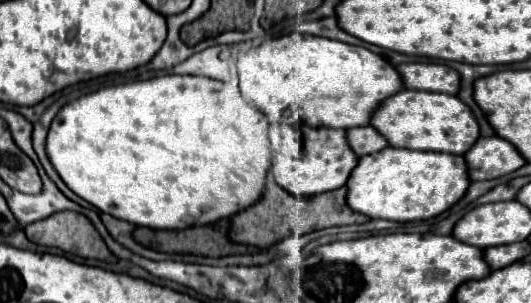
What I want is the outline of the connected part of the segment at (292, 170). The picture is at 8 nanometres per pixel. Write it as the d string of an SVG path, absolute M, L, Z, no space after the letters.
M304 126L302 128L302 150L304 150L302 156L298 156L298 158L292 156L286 160L286 164L282 162L282 156L274 156L272 166L270 166L270 174L276 180L276 184L280 184L282 188L286 188L288 192L292 192L294 196L300 196L300 198L342 188L346 184L352 168L358 162L358 156L350 150L350 146L346 142L346 130Z

